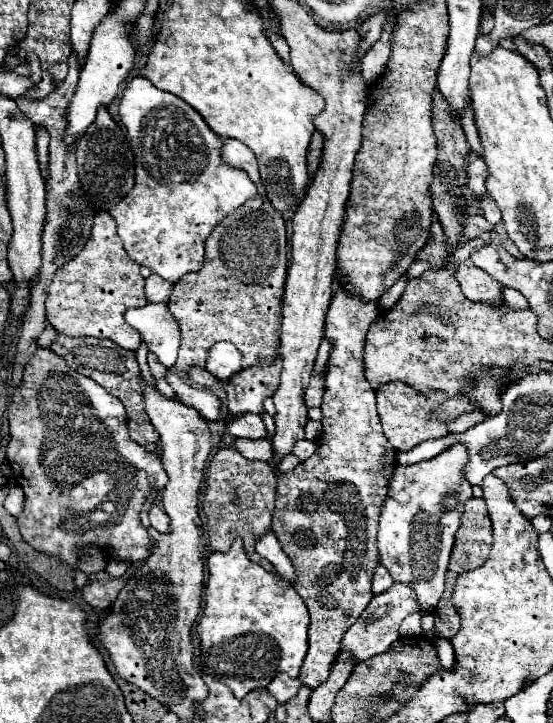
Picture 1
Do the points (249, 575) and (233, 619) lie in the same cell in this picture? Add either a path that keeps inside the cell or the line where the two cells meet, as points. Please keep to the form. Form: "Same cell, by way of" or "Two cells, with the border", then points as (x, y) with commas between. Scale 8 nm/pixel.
Same cell, by way of (244, 597)

